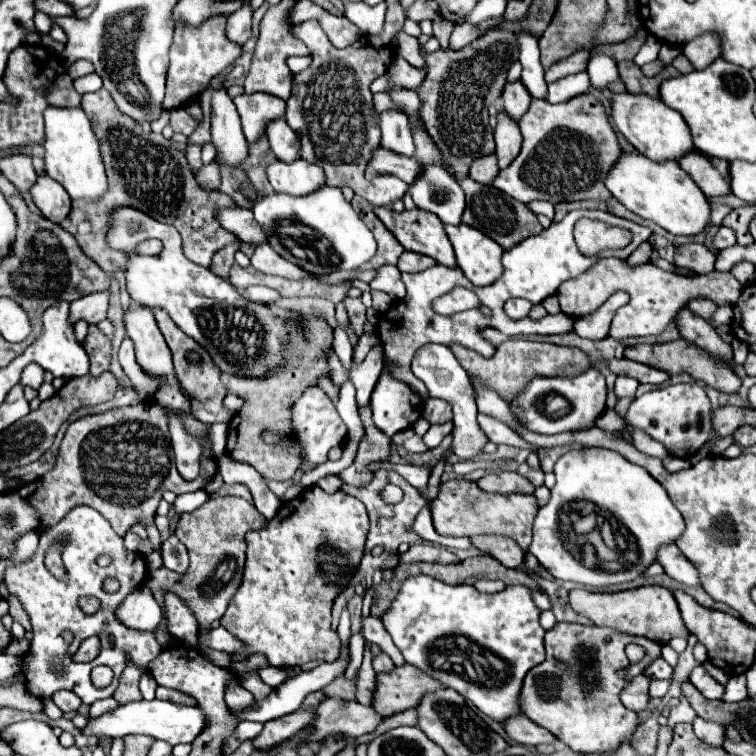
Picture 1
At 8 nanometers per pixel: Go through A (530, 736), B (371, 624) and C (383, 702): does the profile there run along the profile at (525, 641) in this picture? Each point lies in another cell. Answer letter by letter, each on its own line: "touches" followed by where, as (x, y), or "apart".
A: touches (513, 716)
B: touches (392, 640)
C: touches (427, 673)

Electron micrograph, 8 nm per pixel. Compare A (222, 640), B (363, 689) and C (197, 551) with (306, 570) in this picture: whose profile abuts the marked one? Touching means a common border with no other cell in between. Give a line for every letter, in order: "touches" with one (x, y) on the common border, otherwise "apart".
A: touches (238, 639)
B: apart
C: touches (244, 566)

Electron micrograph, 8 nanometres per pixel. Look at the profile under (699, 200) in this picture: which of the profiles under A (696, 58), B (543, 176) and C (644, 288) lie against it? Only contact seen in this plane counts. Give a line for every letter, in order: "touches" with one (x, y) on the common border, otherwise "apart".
A: apart
B: touches (608, 174)
C: apart

